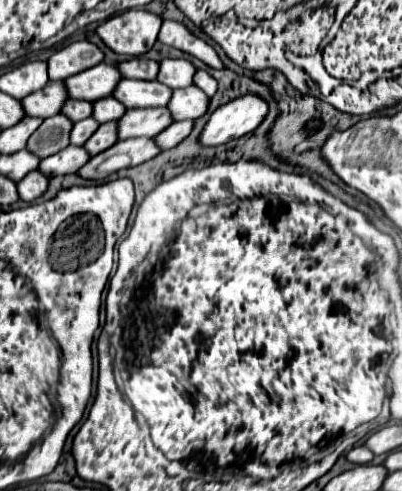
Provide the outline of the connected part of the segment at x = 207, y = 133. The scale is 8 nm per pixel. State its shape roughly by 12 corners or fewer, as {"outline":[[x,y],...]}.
{"outline":[[257,95],[217,107],[199,143],[223,145],[253,131],[267,115]]}

